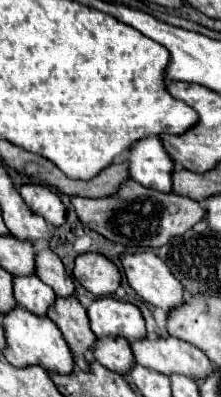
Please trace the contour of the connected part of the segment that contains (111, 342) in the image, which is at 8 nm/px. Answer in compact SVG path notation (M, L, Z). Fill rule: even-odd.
M119 336L99 338L95 348L93 348L93 356L107 370L117 372L121 376L129 376L131 368L135 366L131 344L125 338L119 338Z

